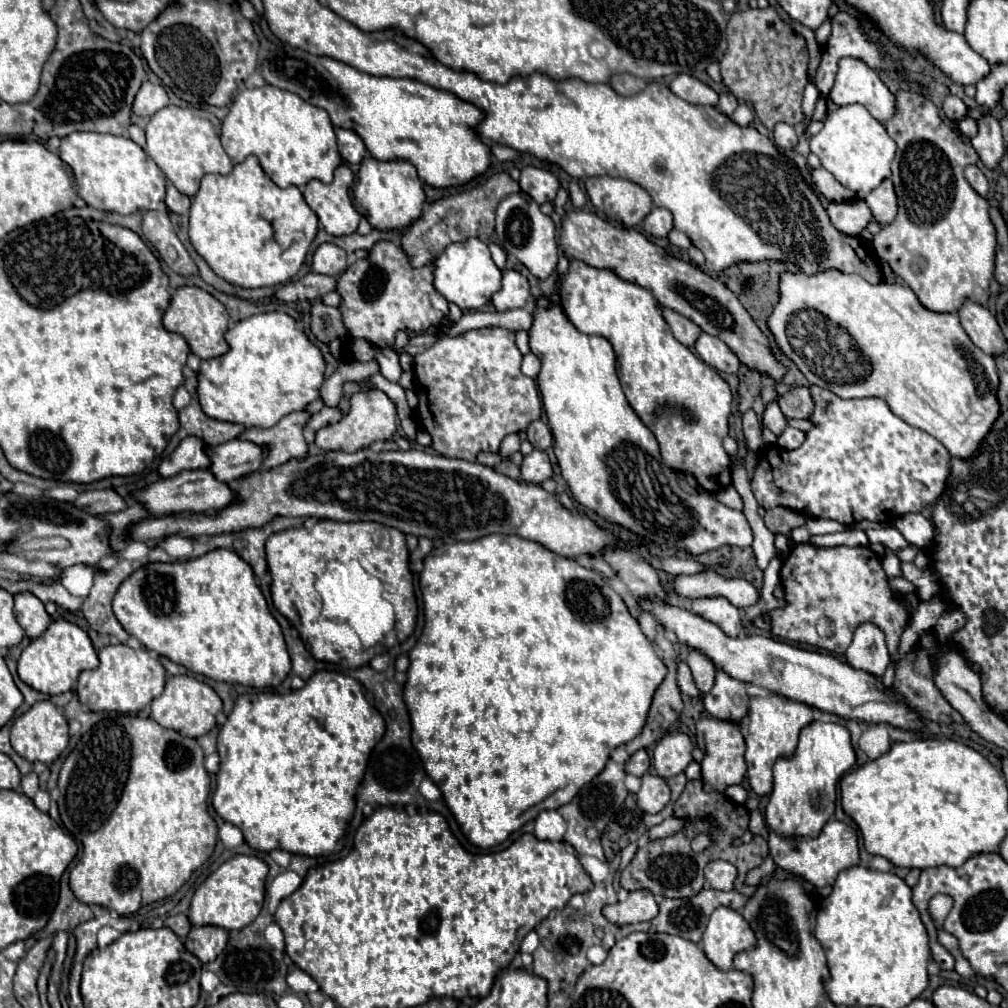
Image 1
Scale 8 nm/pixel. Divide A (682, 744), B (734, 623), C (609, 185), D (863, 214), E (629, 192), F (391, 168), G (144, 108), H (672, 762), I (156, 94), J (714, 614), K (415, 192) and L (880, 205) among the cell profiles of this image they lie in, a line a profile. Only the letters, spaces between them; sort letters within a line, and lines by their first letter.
A H
B J
C E
D
F K
G I
L

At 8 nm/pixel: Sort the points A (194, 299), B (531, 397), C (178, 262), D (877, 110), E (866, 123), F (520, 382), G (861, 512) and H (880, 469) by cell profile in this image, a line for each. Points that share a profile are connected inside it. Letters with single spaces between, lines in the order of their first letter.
A
B F
C
D
E
G H

